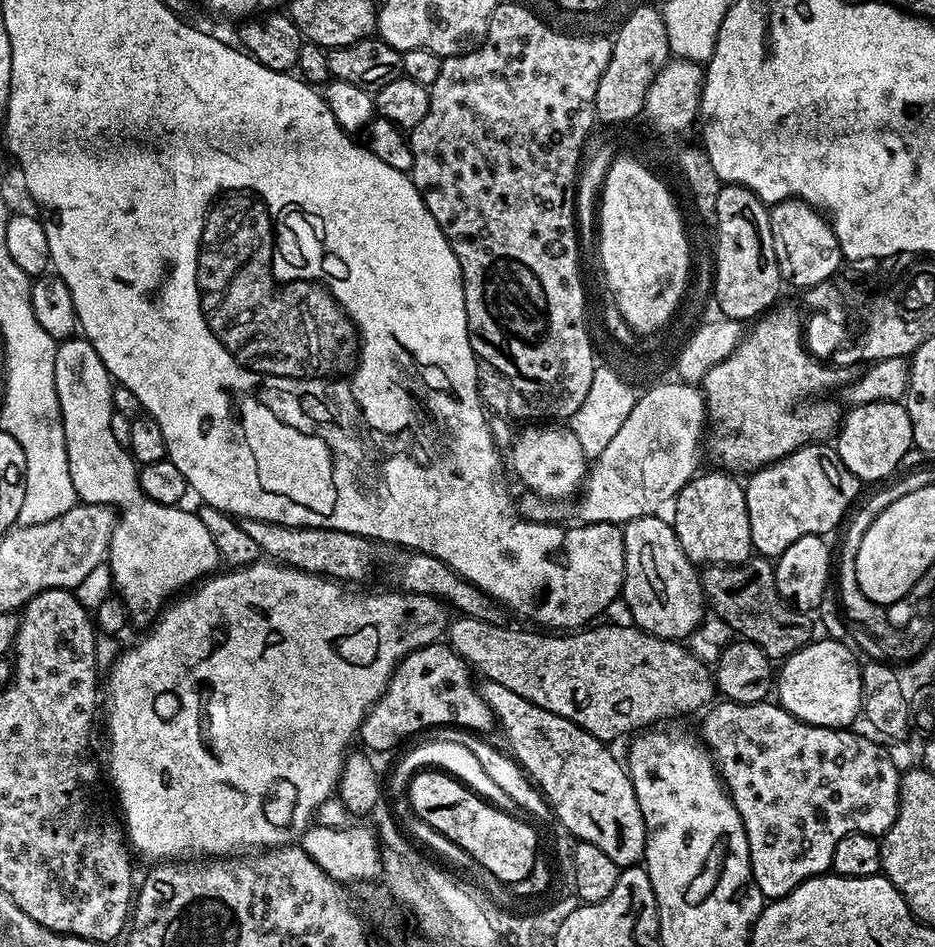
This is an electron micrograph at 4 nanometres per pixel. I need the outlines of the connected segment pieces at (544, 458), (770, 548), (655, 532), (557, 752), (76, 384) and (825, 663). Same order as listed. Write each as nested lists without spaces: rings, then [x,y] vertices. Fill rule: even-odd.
[[[528,422],[523,427],[512,444],[511,471],[512,468],[516,471],[525,489],[551,500],[571,501],[581,491],[590,467],[590,460],[571,427],[560,422]]]
[[[828,442],[804,444],[789,456],[775,460],[764,468],[755,469],[749,476],[752,477],[746,480],[744,493],[746,510],[750,518],[750,538],[753,549],[765,558],[778,558],[803,536],[824,536],[834,531],[836,527],[839,529],[842,521],[849,515],[848,507],[855,502],[856,495],[862,488],[862,481],[847,468],[835,447]]]
[[[653,514],[634,518],[629,524],[623,525],[624,530],[624,586],[622,600],[628,603],[628,612],[631,623],[635,627],[649,632],[651,636],[657,636],[663,640],[684,642],[696,628],[699,628],[706,620],[706,601],[701,573],[697,565],[689,560],[676,537],[676,529],[672,527],[663,515]]]
[[[484,680],[478,691],[490,706],[499,727],[500,724],[504,727],[504,736],[512,747],[510,752],[516,764],[527,773],[531,783],[538,786],[555,818],[557,816],[558,824],[571,832],[577,841],[585,840],[598,846],[598,850],[614,858],[621,870],[639,865],[644,858],[646,826],[627,767],[621,761],[620,764],[616,761],[615,754],[608,749],[611,747],[574,722],[558,714],[550,714],[550,710],[542,710],[542,706],[534,706],[534,702],[522,698],[522,694],[514,694],[514,690],[506,690],[506,686],[498,686],[498,682]]]
[[[73,338],[57,343],[54,386],[60,403],[60,424],[64,428],[66,438],[70,482],[74,482],[77,501],[85,504],[101,504],[118,513],[116,529],[112,531],[106,557],[106,568],[112,571],[111,587],[115,595],[123,599],[133,625],[151,625],[169,601],[179,597],[189,586],[213,575],[221,567],[218,547],[215,546],[210,532],[206,530],[206,526],[195,511],[187,512],[184,506],[175,504],[159,504],[146,498],[146,494],[142,494],[138,465],[132,459],[131,452],[122,443],[121,437],[119,440],[115,430],[112,429],[114,381],[109,376],[102,358],[98,358],[98,350],[94,350],[89,340]]]
[[[829,638],[813,639],[811,643],[804,645],[783,663],[779,665],[780,674],[774,680],[774,696],[780,707],[785,708],[791,716],[796,716],[804,724],[813,724],[819,728],[843,728],[853,727],[856,716],[862,712],[862,674],[860,673],[861,661],[856,661],[856,656],[847,648],[844,640],[831,640]]]

